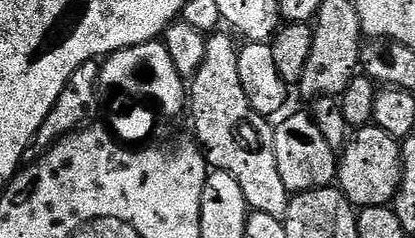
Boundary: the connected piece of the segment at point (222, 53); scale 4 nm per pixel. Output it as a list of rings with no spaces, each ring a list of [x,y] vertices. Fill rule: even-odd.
[[[214,33],[208,36],[207,57],[203,65],[197,67],[187,87],[187,111],[188,114],[193,114],[193,127],[197,130],[195,139],[212,170],[231,173],[231,177],[235,177],[236,183],[243,188],[243,197],[247,197],[252,210],[284,219],[285,214],[289,212],[291,193],[287,185],[283,185],[283,177],[279,177],[279,161],[275,161],[273,144],[274,128],[266,116],[251,109],[251,101],[247,101],[247,93],[243,93],[243,85],[239,82],[238,40],[232,34],[225,34]]]

